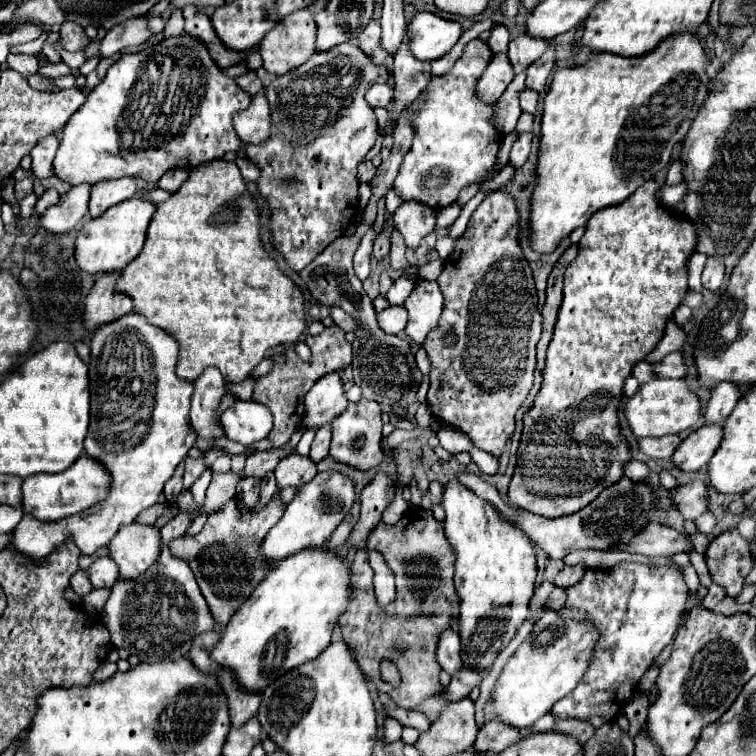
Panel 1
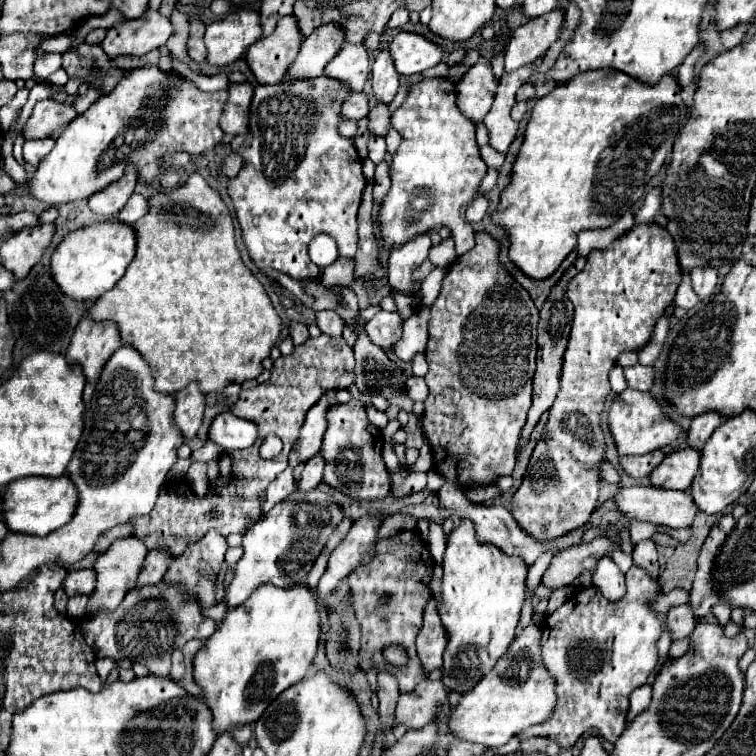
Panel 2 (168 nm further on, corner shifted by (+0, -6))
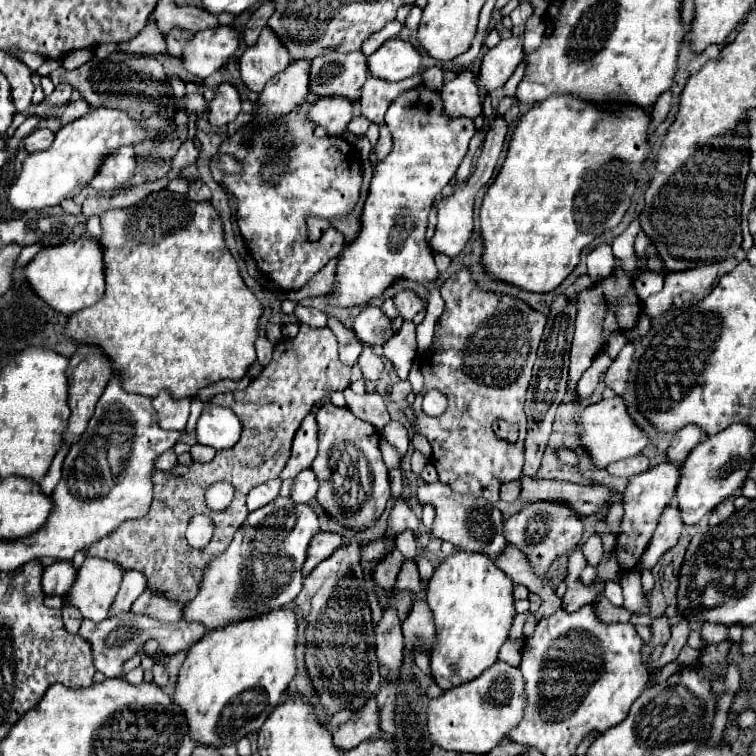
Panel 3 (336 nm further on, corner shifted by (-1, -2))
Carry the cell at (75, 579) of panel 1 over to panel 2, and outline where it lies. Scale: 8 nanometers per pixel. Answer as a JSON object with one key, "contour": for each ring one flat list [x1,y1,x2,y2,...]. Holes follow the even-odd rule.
{"contour":[[71,596,67,602,67,618,71,620,81,620,85,616,85,606,87,606,87,596]]}

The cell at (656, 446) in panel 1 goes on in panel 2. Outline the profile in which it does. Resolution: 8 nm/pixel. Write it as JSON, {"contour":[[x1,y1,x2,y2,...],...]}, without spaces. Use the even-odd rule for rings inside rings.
{"contour":[[653,450,653,452,643,454,643,456,621,456,619,464,621,464,625,474,629,474,635,480,639,480,639,478,649,476,651,470,661,464,663,458,665,458,665,454,661,450]]}

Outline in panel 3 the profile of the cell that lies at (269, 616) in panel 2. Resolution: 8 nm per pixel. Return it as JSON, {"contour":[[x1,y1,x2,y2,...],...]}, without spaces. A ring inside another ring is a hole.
{"contour":[[278,608,270,610,256,618,244,618,230,622,228,626,220,626,218,630,210,630,200,638,186,654,186,660,178,674,176,698,178,706,188,714,188,726,192,730,192,738,198,744,222,748,224,744,234,744,240,738,260,730,268,714,280,702,284,690,296,676,296,646,298,646,298,618,294,610]]}

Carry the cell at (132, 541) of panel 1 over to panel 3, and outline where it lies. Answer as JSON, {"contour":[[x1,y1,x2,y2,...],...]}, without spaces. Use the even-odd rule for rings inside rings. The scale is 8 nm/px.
{"contour":[[86,558,78,568,76,586,64,596,66,602,72,602,80,608,82,616,94,622,108,618,110,606,120,590,124,578,124,568,106,558]]}

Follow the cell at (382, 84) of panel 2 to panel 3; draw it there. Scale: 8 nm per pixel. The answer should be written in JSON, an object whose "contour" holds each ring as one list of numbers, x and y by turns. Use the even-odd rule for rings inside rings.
{"contour":[[421,74,400,80,400,82,386,82,382,78,372,78,368,76,362,92,360,92,360,106,362,106,362,114,372,120,374,124,382,126,384,124,384,114,388,110,388,106,392,104,392,100,396,96,400,96,402,92,418,86,422,83]]}

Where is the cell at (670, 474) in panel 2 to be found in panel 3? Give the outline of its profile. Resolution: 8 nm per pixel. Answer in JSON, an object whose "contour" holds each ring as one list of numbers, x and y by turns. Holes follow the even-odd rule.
{"contour":[[662,462,630,480,624,492,624,500,626,500,624,520,622,520,622,528,616,542,616,558,620,562,620,568,634,568,638,564,646,544,650,542,654,534,654,528,658,524,658,518,664,506,668,506,674,500,678,482,680,482,680,464,676,462]]}

